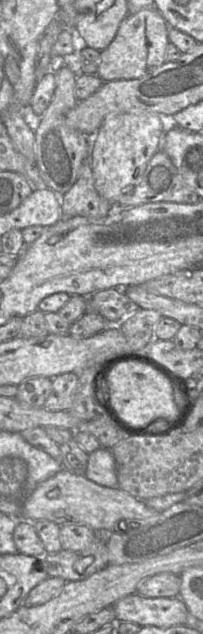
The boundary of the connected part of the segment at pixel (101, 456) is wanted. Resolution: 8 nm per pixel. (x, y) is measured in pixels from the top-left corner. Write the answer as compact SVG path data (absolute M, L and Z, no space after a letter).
M101 448L88 455L87 479L108 488L119 488L116 463L110 449Z

